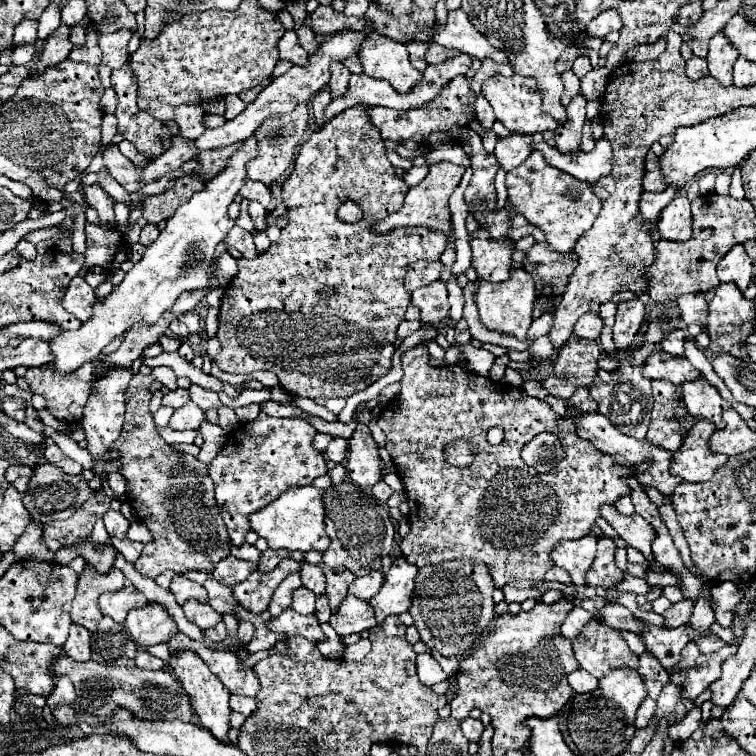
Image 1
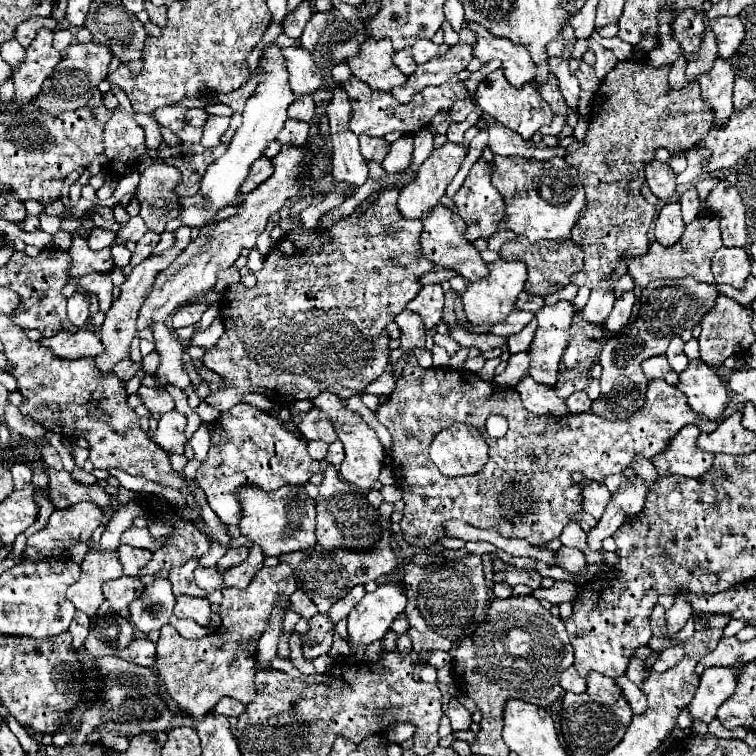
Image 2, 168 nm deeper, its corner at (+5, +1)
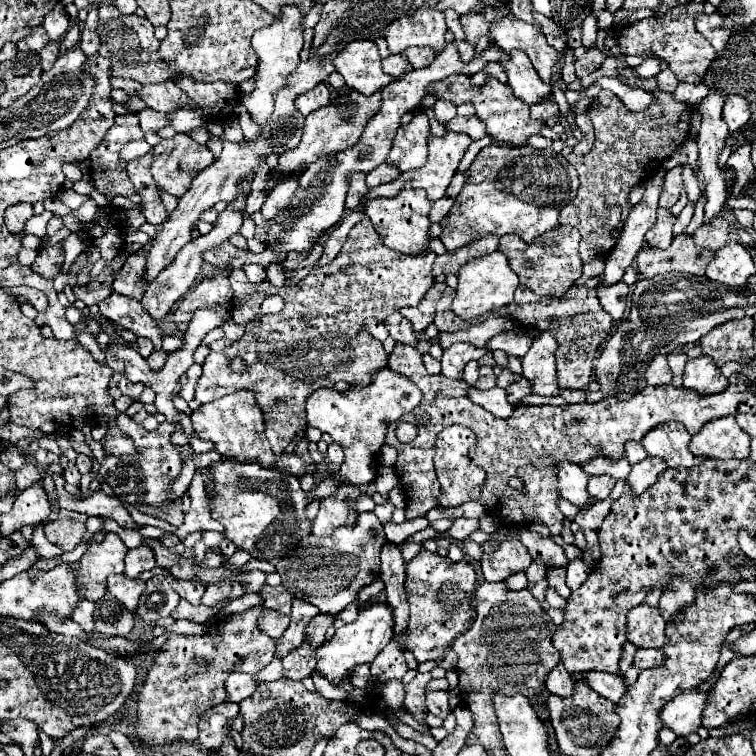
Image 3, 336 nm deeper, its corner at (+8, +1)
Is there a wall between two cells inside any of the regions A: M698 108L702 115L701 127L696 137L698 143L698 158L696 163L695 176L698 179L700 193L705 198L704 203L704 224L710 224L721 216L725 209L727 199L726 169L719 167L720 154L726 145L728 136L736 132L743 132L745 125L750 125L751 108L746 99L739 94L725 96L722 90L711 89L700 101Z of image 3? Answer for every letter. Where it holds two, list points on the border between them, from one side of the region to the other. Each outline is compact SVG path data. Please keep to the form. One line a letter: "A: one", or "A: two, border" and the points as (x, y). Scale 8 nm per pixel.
A: two, border (726, 96), (722, 104), (721, 116), (730, 133)

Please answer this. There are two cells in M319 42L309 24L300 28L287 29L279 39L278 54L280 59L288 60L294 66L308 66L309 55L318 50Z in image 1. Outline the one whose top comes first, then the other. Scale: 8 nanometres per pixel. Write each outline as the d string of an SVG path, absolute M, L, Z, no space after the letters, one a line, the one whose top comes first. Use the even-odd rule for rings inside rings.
M305 24L295 30L300 46L306 50L307 53L313 54L315 50L319 48L319 42L313 29L310 28L309 24Z
M287 29L279 39L278 54L280 59L288 60L294 66L308 66L309 53L300 46L295 29Z

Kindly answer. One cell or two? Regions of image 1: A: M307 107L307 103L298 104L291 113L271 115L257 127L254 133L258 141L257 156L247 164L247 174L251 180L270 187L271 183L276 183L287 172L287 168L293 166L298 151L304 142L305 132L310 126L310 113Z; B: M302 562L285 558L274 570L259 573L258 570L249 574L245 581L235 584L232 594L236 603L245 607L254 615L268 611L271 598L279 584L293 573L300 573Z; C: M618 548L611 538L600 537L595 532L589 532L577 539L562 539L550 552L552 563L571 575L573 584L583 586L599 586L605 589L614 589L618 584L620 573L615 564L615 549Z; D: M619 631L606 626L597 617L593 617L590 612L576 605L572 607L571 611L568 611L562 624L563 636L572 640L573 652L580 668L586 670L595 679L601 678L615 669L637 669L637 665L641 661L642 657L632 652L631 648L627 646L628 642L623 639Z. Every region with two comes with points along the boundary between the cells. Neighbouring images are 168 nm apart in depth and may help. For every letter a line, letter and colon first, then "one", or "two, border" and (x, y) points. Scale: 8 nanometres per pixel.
A: one
B: one
C: two, border (599, 538), (594, 557), (584, 573), (586, 583)
D: two, border (592, 616), (581, 629), (572, 641)

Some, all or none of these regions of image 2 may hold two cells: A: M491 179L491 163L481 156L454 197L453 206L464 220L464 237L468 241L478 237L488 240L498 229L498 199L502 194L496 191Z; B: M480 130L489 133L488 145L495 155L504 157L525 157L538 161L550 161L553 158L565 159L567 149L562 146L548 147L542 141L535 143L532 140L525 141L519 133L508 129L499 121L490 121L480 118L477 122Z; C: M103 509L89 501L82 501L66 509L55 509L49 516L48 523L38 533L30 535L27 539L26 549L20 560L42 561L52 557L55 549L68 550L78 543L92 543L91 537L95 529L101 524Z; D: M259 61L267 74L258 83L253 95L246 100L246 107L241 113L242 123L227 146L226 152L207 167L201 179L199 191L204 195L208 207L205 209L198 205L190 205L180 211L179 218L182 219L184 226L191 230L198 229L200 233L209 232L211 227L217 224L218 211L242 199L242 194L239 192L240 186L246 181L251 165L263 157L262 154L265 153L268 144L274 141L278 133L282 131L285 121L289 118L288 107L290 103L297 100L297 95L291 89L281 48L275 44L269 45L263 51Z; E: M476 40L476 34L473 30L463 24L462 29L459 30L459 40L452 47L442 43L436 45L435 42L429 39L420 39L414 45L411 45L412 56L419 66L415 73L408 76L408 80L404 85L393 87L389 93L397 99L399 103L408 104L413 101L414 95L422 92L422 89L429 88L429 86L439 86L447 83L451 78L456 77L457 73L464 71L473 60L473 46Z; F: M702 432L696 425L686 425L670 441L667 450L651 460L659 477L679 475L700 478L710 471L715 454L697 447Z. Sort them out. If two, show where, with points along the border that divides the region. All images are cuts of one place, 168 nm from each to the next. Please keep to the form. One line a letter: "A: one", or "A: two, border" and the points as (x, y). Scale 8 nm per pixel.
A: one
B: one
C: one
D: one
E: two, border (451, 48), (444, 54), (435, 56), (419, 66)
F: one

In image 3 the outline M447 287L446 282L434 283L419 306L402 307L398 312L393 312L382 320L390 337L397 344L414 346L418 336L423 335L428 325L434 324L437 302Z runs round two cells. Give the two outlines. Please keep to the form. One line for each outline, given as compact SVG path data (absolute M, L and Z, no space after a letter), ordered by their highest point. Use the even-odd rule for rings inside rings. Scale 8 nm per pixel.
M446 282L434 283L431 289L427 291L425 298L421 300L419 306L402 307L399 310L403 317L411 321L418 335L423 335L428 325L434 324L437 302L441 299L441 295L443 295L447 287Z
M393 312L382 320L383 325L397 344L405 344L414 346L417 343L418 334L413 328L411 321L401 315L401 312Z

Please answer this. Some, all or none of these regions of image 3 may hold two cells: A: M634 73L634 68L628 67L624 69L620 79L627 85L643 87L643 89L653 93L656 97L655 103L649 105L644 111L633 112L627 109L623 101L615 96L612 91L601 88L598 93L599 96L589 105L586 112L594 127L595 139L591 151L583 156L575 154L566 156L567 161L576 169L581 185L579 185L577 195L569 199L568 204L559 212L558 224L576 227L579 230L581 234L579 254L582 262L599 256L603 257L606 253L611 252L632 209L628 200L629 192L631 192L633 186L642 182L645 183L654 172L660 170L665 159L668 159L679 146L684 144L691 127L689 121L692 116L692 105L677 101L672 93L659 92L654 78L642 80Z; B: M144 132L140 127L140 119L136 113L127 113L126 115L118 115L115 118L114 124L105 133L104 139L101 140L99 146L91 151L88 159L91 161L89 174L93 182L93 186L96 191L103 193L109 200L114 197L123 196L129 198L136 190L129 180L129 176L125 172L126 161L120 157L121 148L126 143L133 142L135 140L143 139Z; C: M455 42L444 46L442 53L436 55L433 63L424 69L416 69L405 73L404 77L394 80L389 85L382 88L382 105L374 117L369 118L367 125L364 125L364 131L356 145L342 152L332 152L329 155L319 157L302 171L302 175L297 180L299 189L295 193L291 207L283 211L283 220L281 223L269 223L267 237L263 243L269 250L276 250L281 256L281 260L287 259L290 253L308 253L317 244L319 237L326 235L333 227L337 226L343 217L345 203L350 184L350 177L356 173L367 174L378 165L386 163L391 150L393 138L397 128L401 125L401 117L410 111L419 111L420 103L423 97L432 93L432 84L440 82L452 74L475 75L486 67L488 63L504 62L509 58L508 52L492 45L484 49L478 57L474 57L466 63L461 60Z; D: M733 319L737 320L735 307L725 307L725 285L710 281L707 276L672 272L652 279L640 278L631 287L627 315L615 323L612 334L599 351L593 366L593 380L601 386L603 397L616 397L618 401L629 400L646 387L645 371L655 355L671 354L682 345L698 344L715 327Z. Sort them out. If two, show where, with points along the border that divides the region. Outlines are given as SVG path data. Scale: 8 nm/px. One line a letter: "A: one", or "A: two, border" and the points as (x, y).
A: one
B: one
C: one
D: one

